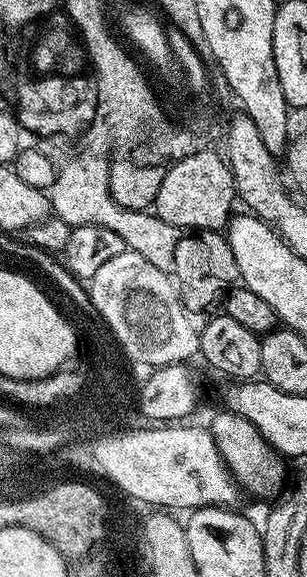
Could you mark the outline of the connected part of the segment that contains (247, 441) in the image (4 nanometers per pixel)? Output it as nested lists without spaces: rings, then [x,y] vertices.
[[[229,412],[221,413],[213,416],[210,433],[220,452],[220,458],[228,467],[233,481],[243,491],[245,489],[258,498],[275,499],[283,491],[286,484],[284,483],[286,480],[285,461],[276,454],[262,435],[257,433],[250,420]]]

